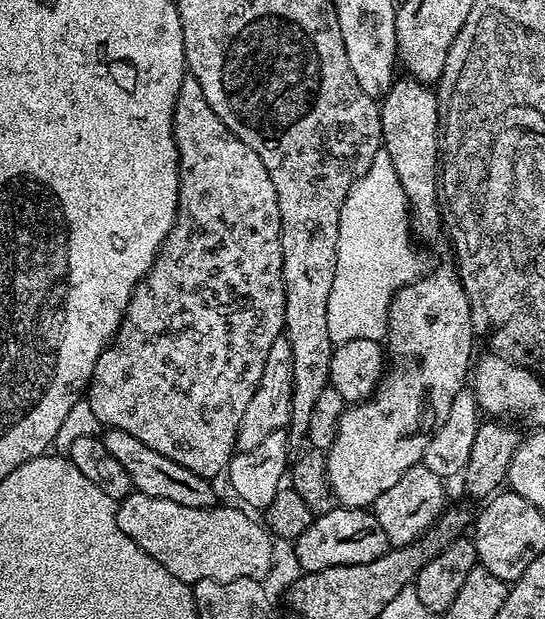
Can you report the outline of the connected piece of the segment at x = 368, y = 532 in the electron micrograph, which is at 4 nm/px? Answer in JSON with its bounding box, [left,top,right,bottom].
[292,506,392,572]

